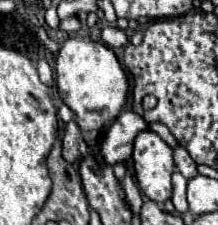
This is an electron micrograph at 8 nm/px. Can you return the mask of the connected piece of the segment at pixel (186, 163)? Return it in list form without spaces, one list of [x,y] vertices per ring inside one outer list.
[[[183,145],[173,147],[173,161],[175,161],[177,171],[181,171],[187,179],[191,179],[191,177],[197,175],[197,165],[193,167],[193,159],[187,153],[187,149],[183,149]]]

